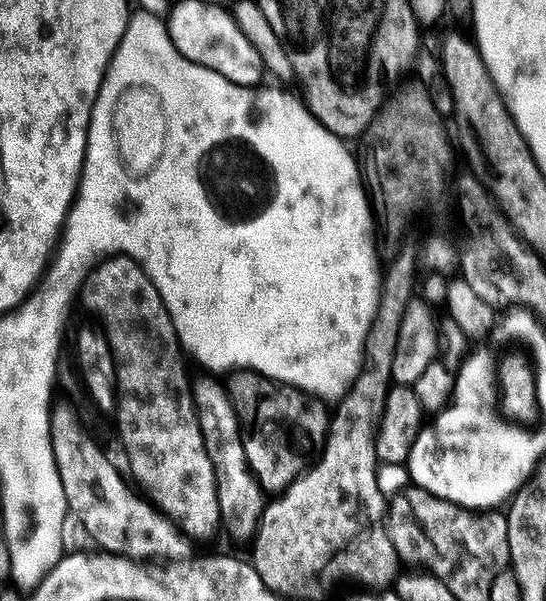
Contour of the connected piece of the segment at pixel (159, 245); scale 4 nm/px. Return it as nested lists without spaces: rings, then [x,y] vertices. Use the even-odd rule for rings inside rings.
[[[130,17],[126,35],[112,56],[110,69],[102,81],[102,90],[94,101],[76,204],[70,208],[68,225],[60,235],[60,249],[52,258],[53,265],[62,266],[64,281],[81,284],[99,262],[124,252],[125,257],[135,258],[142,270],[150,275],[158,295],[164,300],[165,313],[174,319],[174,333],[178,335],[181,347],[206,369],[203,371],[253,370],[265,378],[284,380],[286,385],[297,386],[305,394],[324,396],[327,403],[337,403],[342,395],[349,392],[351,381],[358,377],[367,331],[373,327],[376,292],[382,289],[383,280],[381,273],[374,274],[376,222],[368,216],[368,190],[366,186],[358,186],[358,166],[350,162],[350,150],[346,147],[349,145],[336,138],[332,131],[320,128],[301,105],[294,106],[293,100],[276,88],[266,88],[266,106],[262,110],[246,110],[246,140],[230,138],[228,118],[222,118],[222,114],[202,118],[202,101],[206,92],[192,88],[192,84],[197,83],[198,66],[180,56],[168,40],[165,25],[160,24],[157,17]]]

